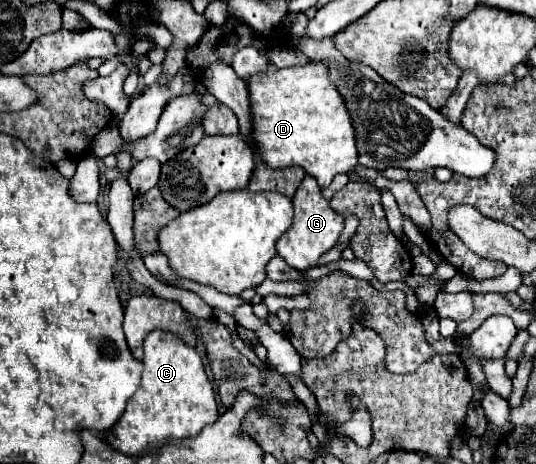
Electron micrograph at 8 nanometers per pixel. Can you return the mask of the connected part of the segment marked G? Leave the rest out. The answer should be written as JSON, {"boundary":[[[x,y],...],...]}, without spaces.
{"boundary":[[[306,175],[304,181],[300,183],[300,189],[296,191],[292,203],[294,203],[294,223],[280,237],[280,241],[276,243],[276,249],[278,249],[278,255],[290,267],[294,267],[298,271],[306,271],[310,267],[316,267],[318,259],[338,243],[338,237],[344,229],[344,217],[338,215],[330,207],[330,203],[322,197],[322,191],[320,191],[316,179],[310,175]]]}

